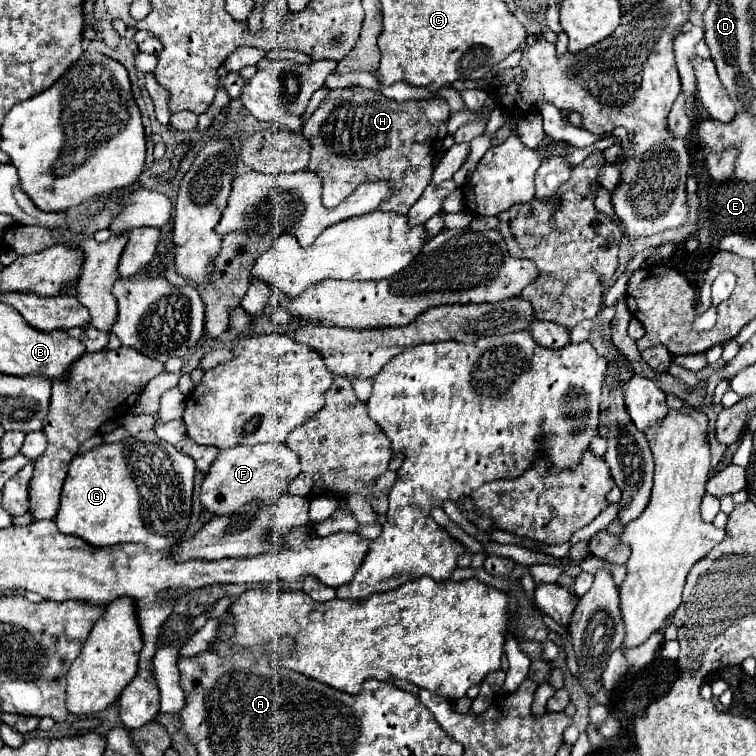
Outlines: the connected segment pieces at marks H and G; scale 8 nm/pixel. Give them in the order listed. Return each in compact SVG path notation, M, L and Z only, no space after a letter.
M361 86L331 90L301 128L301 134L309 140L313 148L309 170L317 172L323 178L323 204L327 208L335 208L361 182L387 180L395 184L397 192L388 198L387 202L383 202L379 210L407 214L409 208L417 202L417 198L425 190L425 186L429 184L433 172L435 142L439 138L439 128L443 128L443 138L447 136L447 118L449 118L449 104L443 98L395 102L391 98L385 98L383 94L377 94Z
M155 428L115 444L101 444L71 460L61 492L61 506L55 516L57 528L63 534L87 540L91 546L143 544L149 552L177 546L187 530L191 516L193 476L195 462L191 456L177 452L169 442L157 438Z

